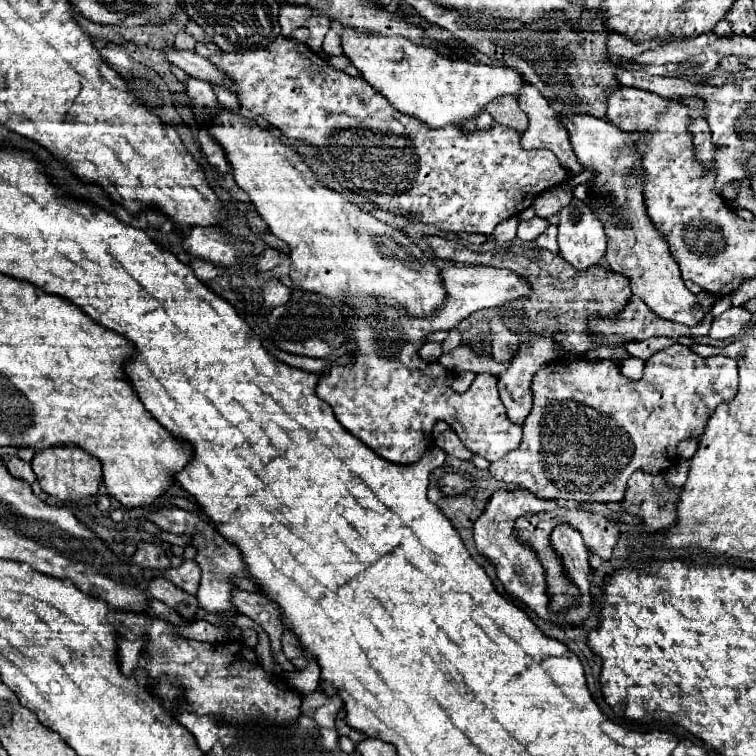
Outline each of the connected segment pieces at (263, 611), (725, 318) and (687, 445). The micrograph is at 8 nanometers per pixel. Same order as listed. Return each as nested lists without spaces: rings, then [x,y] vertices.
[[[233,589],[231,595],[231,603],[235,605],[235,609],[253,619],[257,625],[263,627],[263,631],[269,635],[271,639],[271,651],[273,651],[273,659],[283,667],[285,672],[295,672],[298,669],[289,663],[289,659],[281,653],[281,633],[285,631],[283,621],[279,617],[279,609],[275,607],[275,603],[267,601],[267,597],[263,597],[261,593],[249,593],[249,591],[241,591],[241,589]]]
[[[743,307],[737,309],[729,309],[725,313],[721,313],[711,329],[709,329],[709,337],[711,339],[729,339],[729,337],[737,337],[739,333],[743,333],[743,329],[749,327],[751,321],[751,313]]]
[[[689,438],[681,441],[677,446],[677,456],[685,460],[690,459],[694,455],[697,445],[698,439],[695,438]]]

